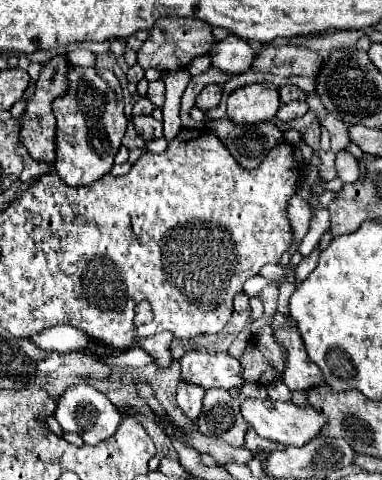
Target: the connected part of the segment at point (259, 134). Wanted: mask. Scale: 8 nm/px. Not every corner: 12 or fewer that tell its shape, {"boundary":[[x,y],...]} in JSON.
{"boundary":[[207,121],[245,169],[257,167],[283,139],[271,121]]}

